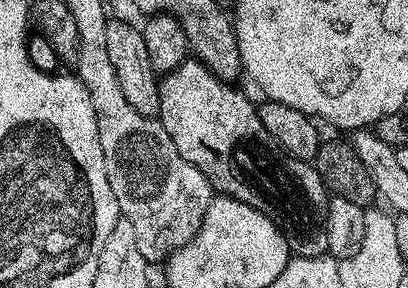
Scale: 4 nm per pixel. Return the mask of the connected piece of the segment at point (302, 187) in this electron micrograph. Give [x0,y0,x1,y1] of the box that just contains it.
[159,60,331,258]

